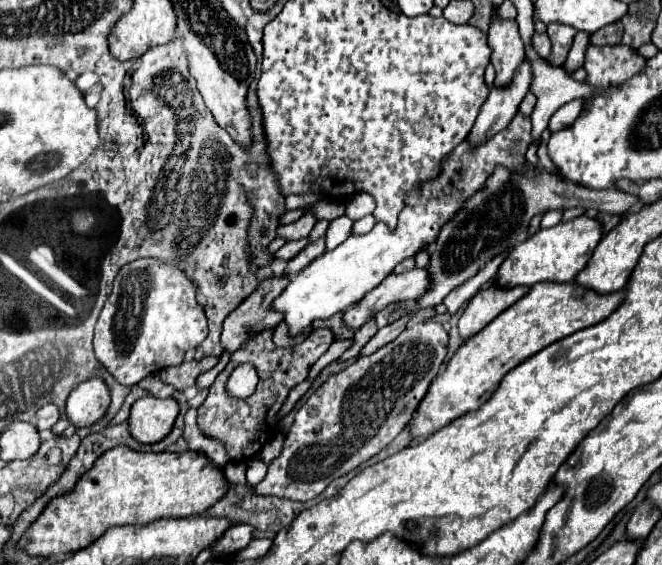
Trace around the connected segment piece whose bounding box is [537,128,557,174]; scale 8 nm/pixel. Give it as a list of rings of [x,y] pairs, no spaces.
[[[545,129],[543,131],[543,135],[541,135],[541,144],[537,150],[537,156],[539,160],[539,164],[550,174],[556,174],[557,169],[555,168],[554,164],[552,163],[547,150],[547,143],[549,141],[549,129]]]

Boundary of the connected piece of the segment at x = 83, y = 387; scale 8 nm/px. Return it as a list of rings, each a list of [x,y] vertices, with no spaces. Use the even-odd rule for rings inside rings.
[[[91,377],[77,385],[67,399],[67,417],[75,427],[89,427],[97,423],[109,409],[109,387],[101,377]]]

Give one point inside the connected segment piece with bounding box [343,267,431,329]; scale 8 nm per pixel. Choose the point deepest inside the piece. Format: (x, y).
(412, 284)

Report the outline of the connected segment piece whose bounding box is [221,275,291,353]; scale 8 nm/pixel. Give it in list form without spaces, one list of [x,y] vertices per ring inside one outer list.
[[[279,275],[265,279],[223,323],[221,333],[221,345],[225,351],[233,353],[243,345],[243,339],[249,337],[249,333],[259,329],[277,327],[283,321],[283,313],[277,313],[273,309],[273,301],[279,297],[279,293],[289,285],[291,277]]]

